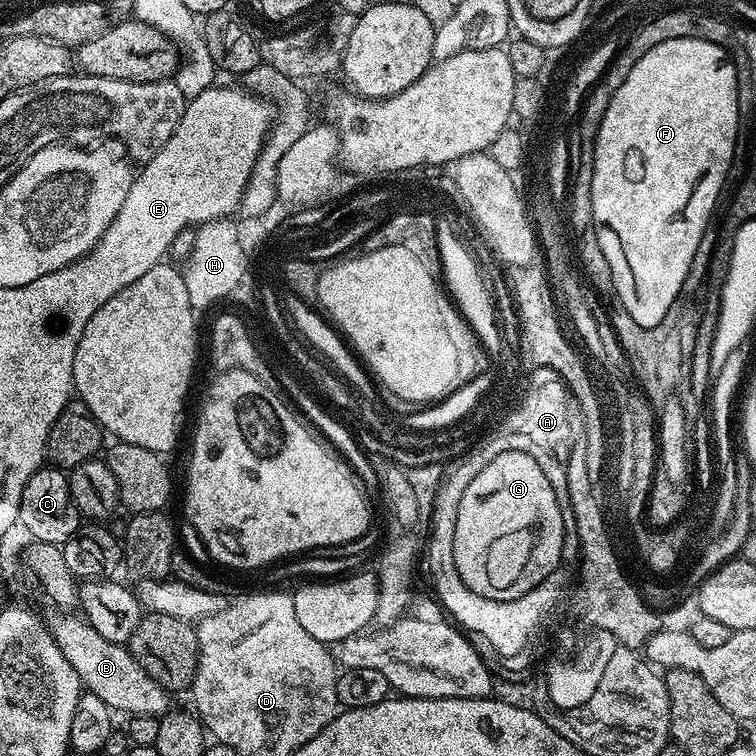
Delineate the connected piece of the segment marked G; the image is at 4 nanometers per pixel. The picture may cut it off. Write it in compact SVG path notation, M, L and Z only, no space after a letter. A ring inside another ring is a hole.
M524 452L498 454L495 460L490 462L490 466L482 470L482 474L474 478L474 482L470 482L470 486L466 487L466 492L462 495L462 502L458 509L458 518L450 528L450 535L454 538L454 562L462 582L466 582L466 586L470 586L470 590L474 590L474 594L482 594L482 598L523 601L522 598L527 592L534 591L556 567L561 567L560 555L566 547L566 540L564 540L564 516L566 520L566 512L564 508L563 512L560 506L562 506L562 500L551 489L549 479L542 474L542 469L537 462L534 462L534 458Z

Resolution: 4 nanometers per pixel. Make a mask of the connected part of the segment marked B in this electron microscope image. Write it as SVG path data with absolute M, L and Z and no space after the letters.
M76 616L54 617L52 626L50 624L50 633L58 650L66 654L66 662L74 666L74 674L78 674L81 685L98 698L102 698L102 702L106 702L106 706L116 714L128 712L127 714L132 716L159 717L169 711L169 693L134 662L127 647L123 644L111 644L106 638L102 638L102 634L98 634L98 630L94 630L94 626L90 626L87 620Z

